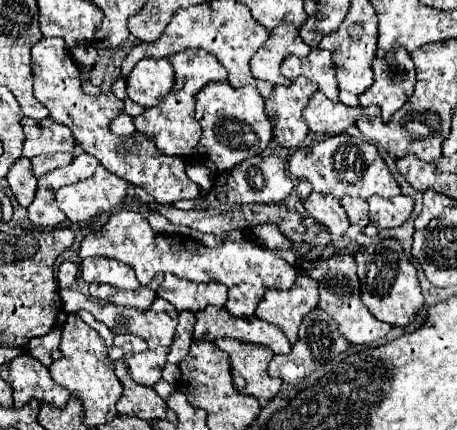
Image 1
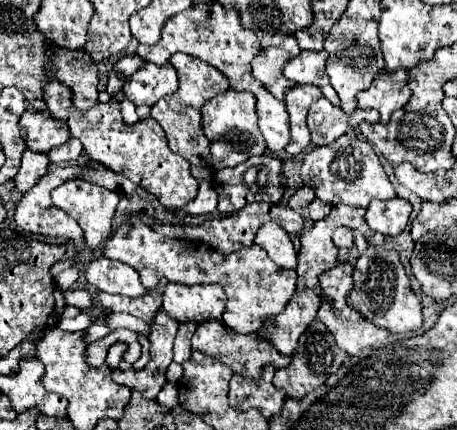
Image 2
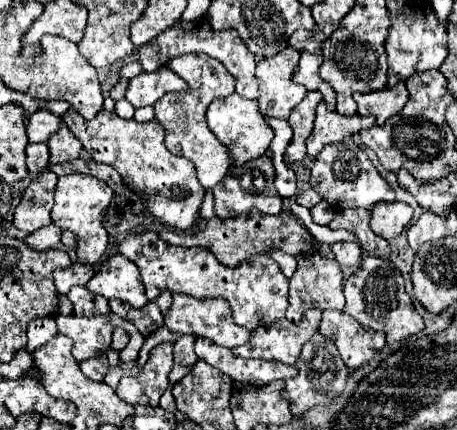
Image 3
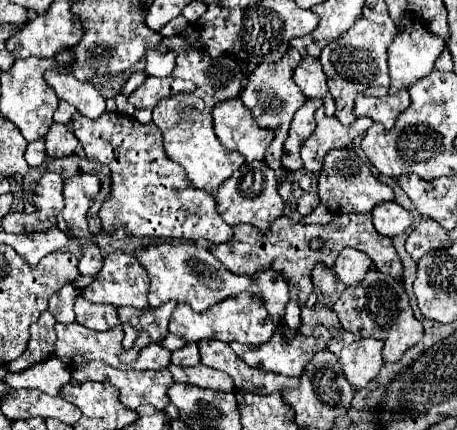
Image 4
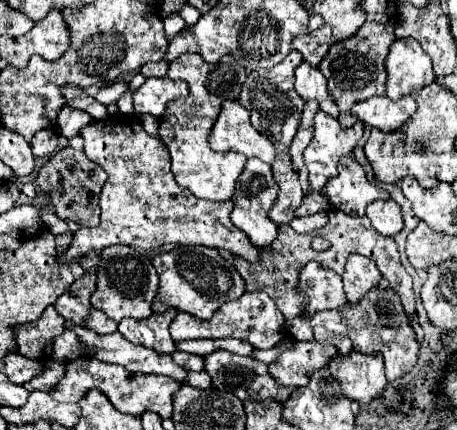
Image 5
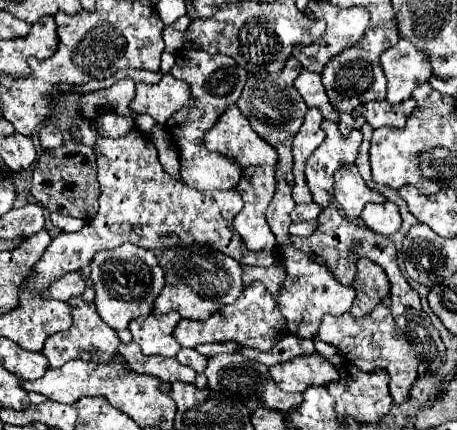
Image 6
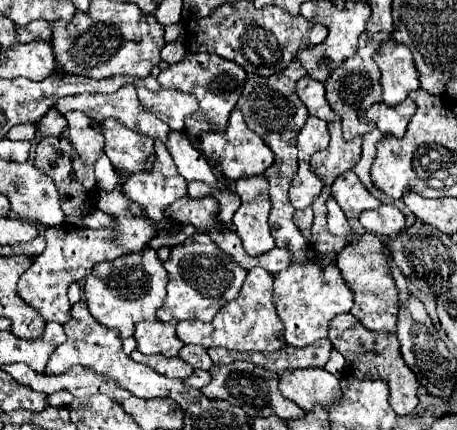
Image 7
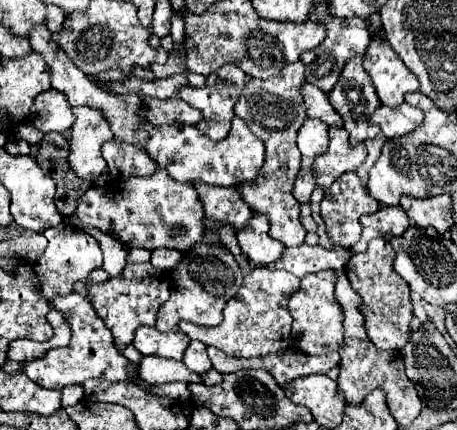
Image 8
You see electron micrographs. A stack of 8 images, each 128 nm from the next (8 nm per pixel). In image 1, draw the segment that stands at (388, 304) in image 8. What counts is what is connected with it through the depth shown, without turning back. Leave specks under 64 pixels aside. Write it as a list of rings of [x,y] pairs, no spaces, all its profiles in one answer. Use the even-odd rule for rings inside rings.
[[[312,192],[308,196],[308,200],[304,200],[304,208],[309,217],[326,224],[330,228],[330,232],[336,236],[342,236],[350,226],[348,216],[340,204],[340,198],[336,198],[336,196]]]

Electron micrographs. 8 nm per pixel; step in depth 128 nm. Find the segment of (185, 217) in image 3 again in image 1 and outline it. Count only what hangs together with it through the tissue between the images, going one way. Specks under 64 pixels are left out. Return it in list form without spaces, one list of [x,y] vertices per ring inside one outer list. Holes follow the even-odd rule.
[[[44,36],[32,48],[32,76],[36,100],[50,110],[54,122],[68,126],[76,142],[84,148],[84,152],[92,154],[108,172],[146,190],[158,204],[172,204],[176,200],[196,200],[200,196],[200,188],[184,172],[182,158],[164,156],[156,148],[156,144],[152,144],[152,140],[144,140],[144,136],[140,136],[138,132],[120,138],[108,130],[108,124],[122,112],[124,102],[112,92],[100,92],[96,96],[88,96],[82,92],[80,68],[72,60],[72,54],[62,38]]]

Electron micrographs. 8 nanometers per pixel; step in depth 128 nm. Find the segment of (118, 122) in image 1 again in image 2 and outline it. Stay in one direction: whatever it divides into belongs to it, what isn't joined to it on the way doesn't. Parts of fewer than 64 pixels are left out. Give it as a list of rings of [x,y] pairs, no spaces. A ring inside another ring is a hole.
[[[122,100],[120,106],[122,106],[122,118],[124,118],[126,124],[134,124],[134,122],[140,120],[138,114],[136,114],[136,106],[130,100]]]

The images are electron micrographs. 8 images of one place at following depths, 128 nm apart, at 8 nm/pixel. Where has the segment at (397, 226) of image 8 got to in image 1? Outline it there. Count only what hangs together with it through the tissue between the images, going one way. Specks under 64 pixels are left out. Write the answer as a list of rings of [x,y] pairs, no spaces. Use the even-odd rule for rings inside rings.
[[[372,196],[368,198],[370,204],[370,216],[372,224],[376,228],[396,228],[402,226],[414,208],[414,198],[412,196],[396,196],[396,198],[382,198],[382,196]]]

